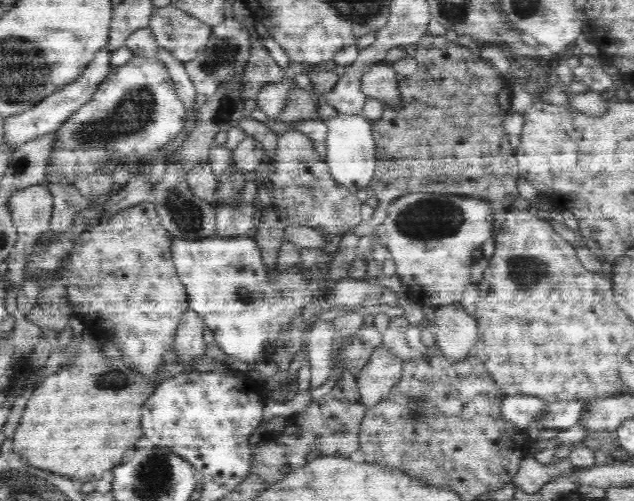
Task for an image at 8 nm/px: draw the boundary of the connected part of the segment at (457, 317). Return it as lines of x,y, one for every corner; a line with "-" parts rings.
461,302
435,307
435,343
450,359
470,355
477,331
477,319
469,315

